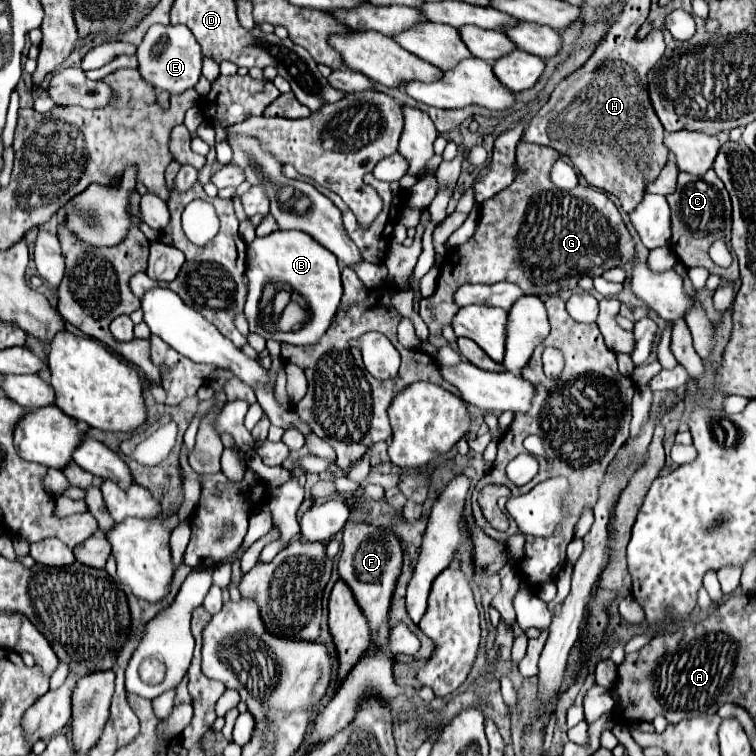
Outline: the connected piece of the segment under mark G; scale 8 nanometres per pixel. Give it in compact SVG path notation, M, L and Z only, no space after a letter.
M518 141L516 145L516 161L522 167L520 175L514 183L502 189L496 197L484 201L480 205L480 221L474 237L458 249L450 249L440 265L438 287L430 298L423 298L419 315L430 329L430 335L440 337L442 327L451 325L452 317L458 313L458 305L454 301L454 293L460 285L466 283L482 283L494 285L500 281L516 283L524 289L526 295L554 295L560 291L570 291L578 285L578 281L588 275L596 277L608 269L624 267L628 261L636 259L634 241L626 229L626 223L620 215L620 209L606 197L606 193L596 191L594 187L576 187L572 191L562 191L550 181L550 167L558 159L558 153L552 147L534 145L528 141Z

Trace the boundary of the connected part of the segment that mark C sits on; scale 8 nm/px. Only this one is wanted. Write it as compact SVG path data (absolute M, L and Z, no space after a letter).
M708 171L704 177L680 173L676 191L672 195L666 195L666 199L672 211L670 247L678 255L678 259L686 267L706 267L710 273L720 275L726 281L738 281L740 279L738 267L722 269L708 255L708 249L716 239L730 245L730 231L732 231L732 205L730 205L728 191L724 183L718 179L718 175L714 171Z

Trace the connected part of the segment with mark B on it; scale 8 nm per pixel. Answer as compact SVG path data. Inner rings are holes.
M278 229L276 233L270 233L268 237L256 237L248 245L246 277L248 277L248 295L254 295L250 297L250 301L258 301L256 295L262 295L264 285L270 281L276 281L276 283L286 283L294 291L298 291L308 301L308 307L312 313L312 319L298 331L288 331L288 333L272 331L272 333L264 333L264 337L286 341L292 345L310 345L310 343L316 343L328 331L328 325L342 297L341 269L338 267L336 255L324 249L304 231Z

